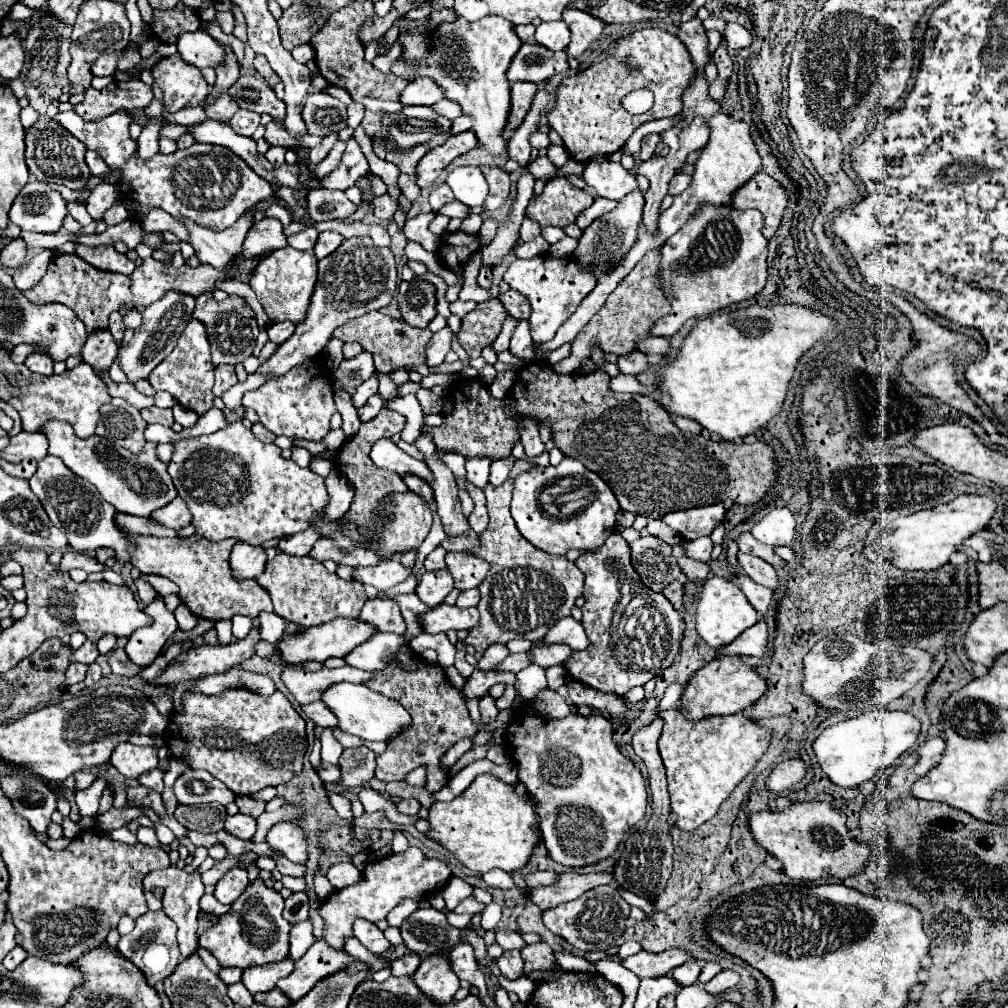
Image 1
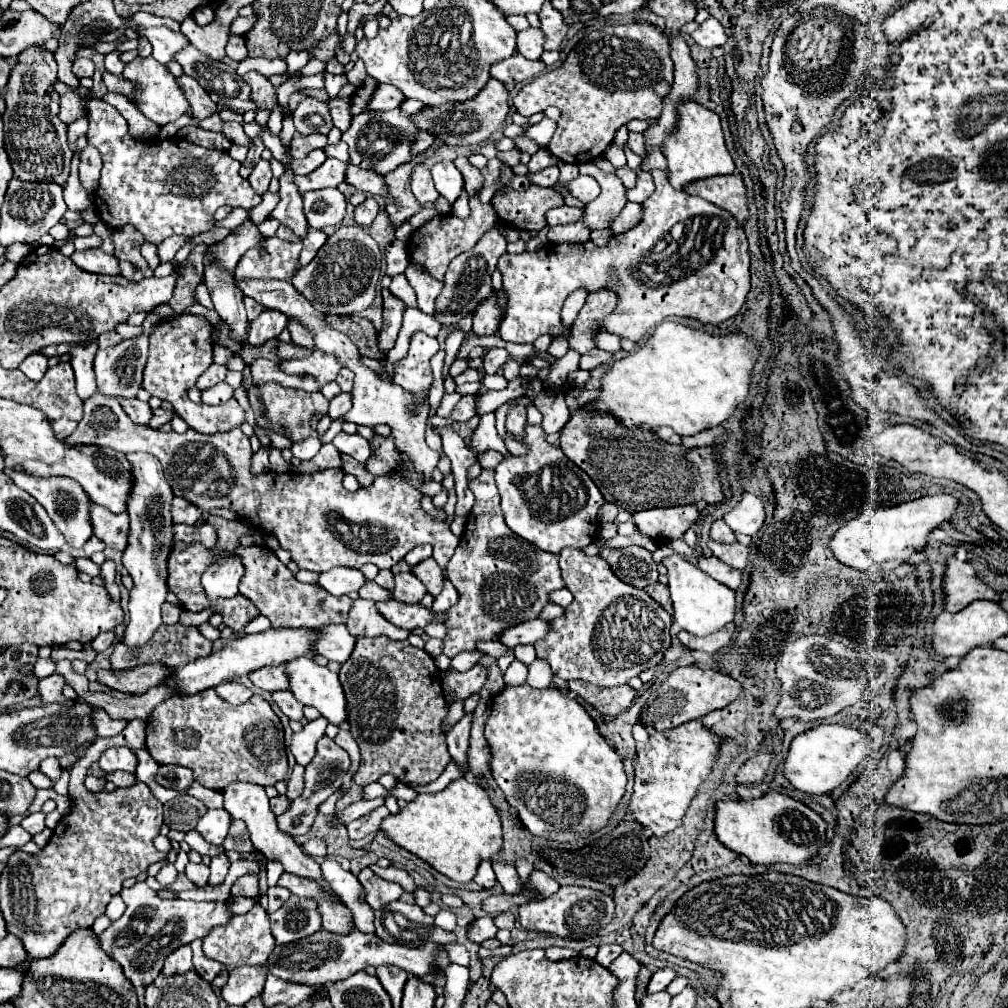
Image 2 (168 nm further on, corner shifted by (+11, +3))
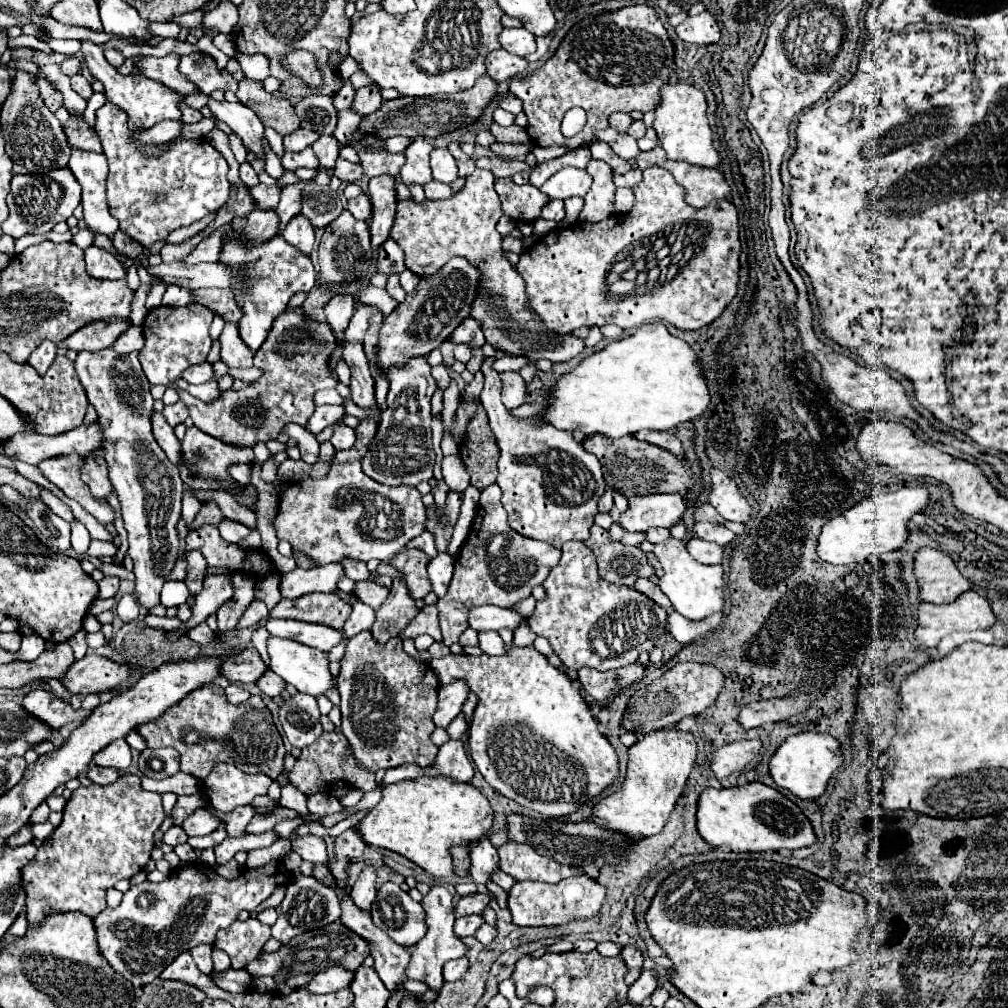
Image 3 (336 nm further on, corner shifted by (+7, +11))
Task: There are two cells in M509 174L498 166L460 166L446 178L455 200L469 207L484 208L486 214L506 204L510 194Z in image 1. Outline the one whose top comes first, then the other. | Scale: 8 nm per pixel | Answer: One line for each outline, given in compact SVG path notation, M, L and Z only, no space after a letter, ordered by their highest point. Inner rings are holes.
M476 166L454 168L448 174L445 183L452 190L455 200L469 207L482 207L488 196L488 183L485 182L482 171Z
M480 166L480 171L484 174L485 182L488 183L489 191L485 199L484 208L486 214L492 214L496 209L506 204L507 197L510 194L511 181L509 174L503 172L498 166Z

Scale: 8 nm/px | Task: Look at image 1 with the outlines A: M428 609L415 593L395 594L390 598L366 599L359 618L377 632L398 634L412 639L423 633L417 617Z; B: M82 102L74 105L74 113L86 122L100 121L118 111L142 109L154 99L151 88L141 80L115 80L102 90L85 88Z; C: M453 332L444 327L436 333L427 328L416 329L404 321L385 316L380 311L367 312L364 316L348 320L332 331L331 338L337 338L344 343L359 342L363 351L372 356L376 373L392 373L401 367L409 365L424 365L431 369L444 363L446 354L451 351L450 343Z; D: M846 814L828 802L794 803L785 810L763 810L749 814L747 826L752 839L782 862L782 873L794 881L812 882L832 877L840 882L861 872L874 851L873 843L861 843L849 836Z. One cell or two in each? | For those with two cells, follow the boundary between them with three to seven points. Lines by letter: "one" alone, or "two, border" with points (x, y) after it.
A: two, border (389, 598), (399, 608), (406, 627), (406, 635)
B: one
C: two, border (433, 333), (424, 346), (425, 363)
D: one

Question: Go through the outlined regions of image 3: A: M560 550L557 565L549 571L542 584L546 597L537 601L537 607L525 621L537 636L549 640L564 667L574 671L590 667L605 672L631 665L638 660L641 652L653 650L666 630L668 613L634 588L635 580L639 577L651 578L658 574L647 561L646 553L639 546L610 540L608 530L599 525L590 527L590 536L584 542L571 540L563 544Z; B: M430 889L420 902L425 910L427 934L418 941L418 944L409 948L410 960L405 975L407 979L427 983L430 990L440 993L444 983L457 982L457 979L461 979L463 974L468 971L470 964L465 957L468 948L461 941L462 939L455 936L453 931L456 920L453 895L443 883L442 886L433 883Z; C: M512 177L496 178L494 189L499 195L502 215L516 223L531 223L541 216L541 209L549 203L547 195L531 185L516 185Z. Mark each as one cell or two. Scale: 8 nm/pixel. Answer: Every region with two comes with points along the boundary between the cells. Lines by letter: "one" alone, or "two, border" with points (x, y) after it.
A: two, border (584, 542), (594, 556), (597, 574), (602, 579), (633, 588)
B: two, border (464, 956), (449, 959), (442, 966), (442, 976), (446, 981)
C: one

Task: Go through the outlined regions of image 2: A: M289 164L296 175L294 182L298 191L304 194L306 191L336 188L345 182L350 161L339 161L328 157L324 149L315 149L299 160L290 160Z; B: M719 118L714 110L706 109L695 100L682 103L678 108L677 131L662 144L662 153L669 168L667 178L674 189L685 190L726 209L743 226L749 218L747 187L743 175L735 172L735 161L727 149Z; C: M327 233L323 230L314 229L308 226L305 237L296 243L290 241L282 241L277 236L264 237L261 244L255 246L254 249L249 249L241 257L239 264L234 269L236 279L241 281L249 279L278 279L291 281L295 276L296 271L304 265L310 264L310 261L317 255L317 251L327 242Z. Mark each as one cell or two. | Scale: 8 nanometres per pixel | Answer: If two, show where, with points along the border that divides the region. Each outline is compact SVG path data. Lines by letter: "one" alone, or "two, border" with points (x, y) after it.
A: two, border (327, 156), (314, 170), (307, 174), (296, 176)
B: two, border (734, 172), (694, 180), (684, 189)
C: two, border (302, 240), (302, 248), (298, 257), (298, 261), (302, 265)

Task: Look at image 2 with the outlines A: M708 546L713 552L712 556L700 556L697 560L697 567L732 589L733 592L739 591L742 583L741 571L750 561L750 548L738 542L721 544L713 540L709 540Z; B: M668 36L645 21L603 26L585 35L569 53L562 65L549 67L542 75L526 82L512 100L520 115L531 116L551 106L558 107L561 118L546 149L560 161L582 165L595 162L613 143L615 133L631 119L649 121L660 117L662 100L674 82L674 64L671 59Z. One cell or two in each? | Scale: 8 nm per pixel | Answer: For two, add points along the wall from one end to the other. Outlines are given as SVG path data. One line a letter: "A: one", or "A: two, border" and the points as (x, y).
A: two, border (712, 556), (716, 556), (740, 571)
B: one

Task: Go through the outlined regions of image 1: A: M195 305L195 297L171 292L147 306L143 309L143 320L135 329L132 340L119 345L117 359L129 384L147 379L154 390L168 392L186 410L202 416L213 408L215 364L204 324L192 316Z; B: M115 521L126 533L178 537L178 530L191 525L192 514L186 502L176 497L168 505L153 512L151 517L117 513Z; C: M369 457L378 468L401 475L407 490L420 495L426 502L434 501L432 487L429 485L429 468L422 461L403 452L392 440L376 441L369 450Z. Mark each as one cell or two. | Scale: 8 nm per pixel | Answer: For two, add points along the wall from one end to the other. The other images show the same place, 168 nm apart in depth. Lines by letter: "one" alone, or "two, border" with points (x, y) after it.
A: two, border (192, 317), (183, 328), (173, 348), (151, 371), (147, 379)
B: two, border (150, 517), (164, 525), (177, 530)
C: two, border (401, 475), (408, 472), (414, 473), (428, 481)

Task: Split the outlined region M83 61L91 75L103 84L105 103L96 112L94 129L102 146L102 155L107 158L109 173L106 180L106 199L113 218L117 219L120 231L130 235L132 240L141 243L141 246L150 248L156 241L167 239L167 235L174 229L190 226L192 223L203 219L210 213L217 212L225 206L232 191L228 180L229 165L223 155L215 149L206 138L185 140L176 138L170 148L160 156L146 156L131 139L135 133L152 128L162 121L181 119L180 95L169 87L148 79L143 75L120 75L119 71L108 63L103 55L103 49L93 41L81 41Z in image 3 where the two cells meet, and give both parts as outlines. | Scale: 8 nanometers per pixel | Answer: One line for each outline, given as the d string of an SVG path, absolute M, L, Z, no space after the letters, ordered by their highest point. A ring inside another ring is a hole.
M81 41L80 53L83 56L82 62L87 65L91 75L103 84L103 94L105 94L106 101L120 107L127 114L129 130L138 133L139 131L150 129L150 127L152 128L153 125L155 126L165 121L165 119L181 119L182 114L178 107L180 95L177 92L143 75L120 75L120 72L108 63L103 55L103 49L93 41Z
M105 103L96 112L94 126L102 146L102 155L107 158L109 173L106 180L106 199L113 218L117 219L120 231L130 235L141 246L150 248L156 241L167 239L174 229L190 226L210 213L225 206L232 191L228 180L229 165L223 155L206 138L185 140L176 138L170 148L160 156L146 156L131 139L135 134L129 130L127 114L113 103Z

